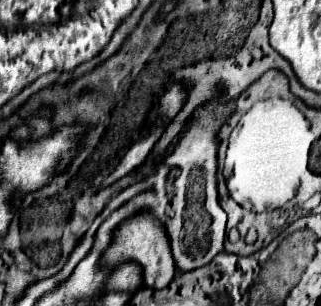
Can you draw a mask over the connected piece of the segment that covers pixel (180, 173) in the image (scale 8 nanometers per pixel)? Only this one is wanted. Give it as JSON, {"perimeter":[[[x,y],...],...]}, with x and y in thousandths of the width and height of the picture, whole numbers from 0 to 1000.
{"perimeter":[[[682,284],[657,324],[645,324],[632,343],[620,343],[601,363],[601,376],[576,402],[570,428],[558,435],[539,493],[520,513],[508,513],[502,526],[489,526],[483,565],[477,565],[483,572],[477,618],[458,618],[414,644],[421,690],[464,676],[514,729],[526,775],[533,775],[539,846],[545,846],[545,866],[558,886],[595,886],[595,879],[632,873],[695,814],[707,696],[688,683],[682,637],[676,637],[676,487],[682,487],[682,428],[726,369],[732,369],[732,324],[713,330],[707,291]]]}

